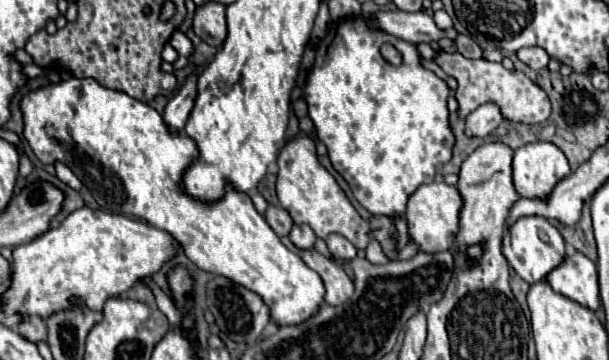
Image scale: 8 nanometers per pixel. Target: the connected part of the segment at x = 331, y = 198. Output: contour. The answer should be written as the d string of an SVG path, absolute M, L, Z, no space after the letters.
M299 131L297 137L293 137L281 149L277 165L279 165L279 173L277 173L275 191L277 191L281 207L291 215L295 225L307 223L315 231L315 235L321 239L325 239L329 233L339 233L347 237L357 249L365 249L371 239L377 239L383 245L383 251L387 253L387 257L395 255L393 251L395 241L391 239L391 233L395 233L395 227L391 219L375 217L373 221L365 221L355 211L355 207L345 197L343 189L337 185L335 177L319 163L315 153L315 141L307 133Z

